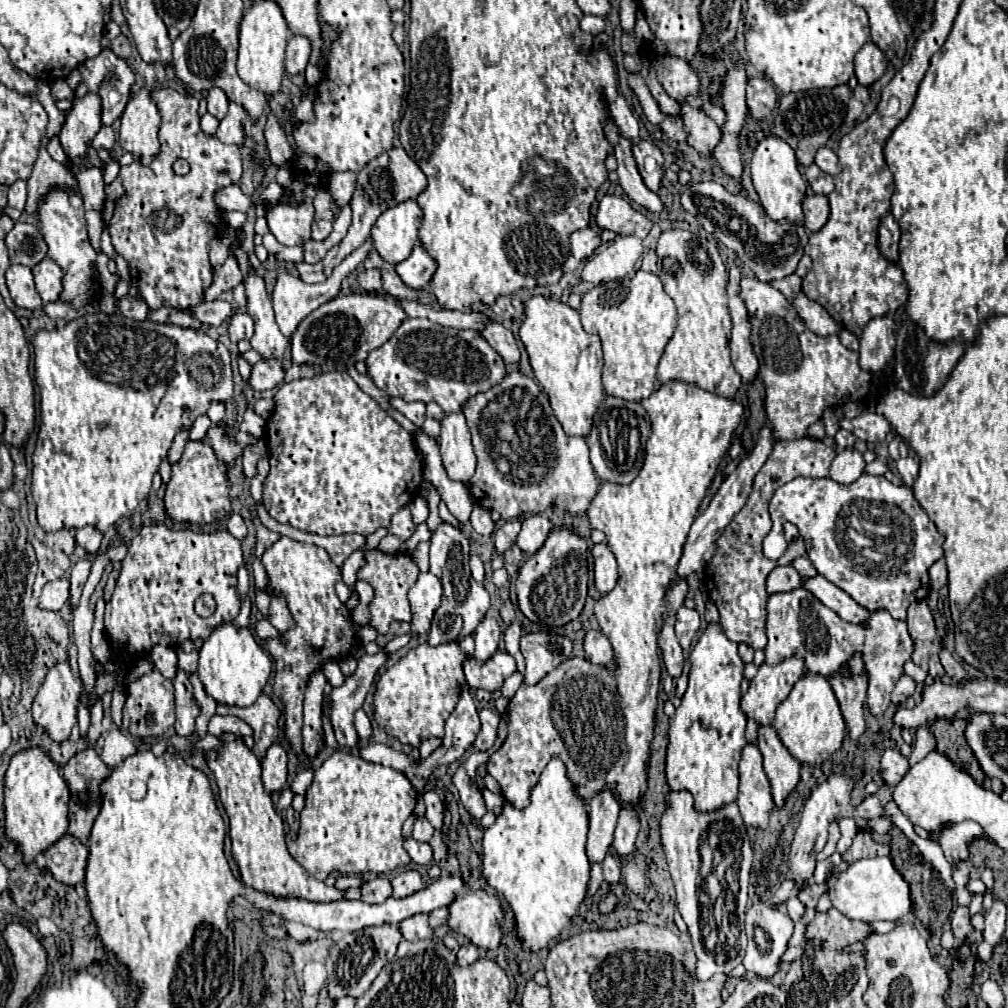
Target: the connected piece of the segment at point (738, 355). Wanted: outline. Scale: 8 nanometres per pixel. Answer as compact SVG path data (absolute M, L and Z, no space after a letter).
M732 266L728 268L730 280L728 280L728 308L732 318L732 338L730 338L730 350L732 350L732 364L736 372L742 376L744 382L752 382L758 374L758 358L752 348L752 328L748 320L748 312L744 306L744 300L740 298L740 280L742 280L742 268Z

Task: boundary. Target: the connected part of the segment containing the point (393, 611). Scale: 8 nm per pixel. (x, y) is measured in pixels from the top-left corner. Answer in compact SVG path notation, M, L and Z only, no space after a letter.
M378 548L364 550L364 566L358 570L358 580L364 580L374 588L374 600L368 606L368 614L370 614L368 626L376 628L378 634L388 634L390 622L410 622L412 620L408 590L414 586L418 574L420 574L418 566L414 564L412 556L406 552L384 554Z

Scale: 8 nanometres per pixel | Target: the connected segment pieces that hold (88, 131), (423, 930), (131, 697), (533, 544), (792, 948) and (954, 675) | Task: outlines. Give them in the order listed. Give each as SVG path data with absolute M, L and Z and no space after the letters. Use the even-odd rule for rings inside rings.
M86 92L86 96L72 100L72 110L66 114L60 130L60 142L72 162L84 164L86 150L102 126L100 112L102 100L94 92Z
M414 914L412 918L406 918L398 924L402 936L406 940L430 940L434 938L434 930L428 922L428 914Z
M154 668L149 674L138 678L134 684L126 686L126 704L124 704L124 718L122 726L140 738L146 736L160 736L168 732L174 726L174 686L172 681L164 678L162 674ZM146 714L152 714L152 724L146 724Z
M540 514L528 516L522 520L522 530L516 538L516 546L526 554L534 554L544 544L544 540L552 528L554 526L550 524L548 518L540 516Z
M806 908L801 920L795 923L794 932L788 942L788 947L784 955L782 956L782 962L792 963L796 960L800 960L804 953L804 928L806 924L814 919L816 910L812 908Z
M942 650L942 652L940 652L940 662L942 662L946 674L952 678L952 682L962 682L962 680L968 678L964 666L962 666L948 650Z

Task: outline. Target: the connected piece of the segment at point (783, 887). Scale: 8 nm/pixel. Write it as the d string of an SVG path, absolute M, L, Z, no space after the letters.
M784 880L782 884L780 884L780 888L776 890L776 894L774 894L774 898L772 898L772 906L778 906L780 902L786 902L790 896L798 896L798 892L800 892L800 886L794 882L794 880Z

